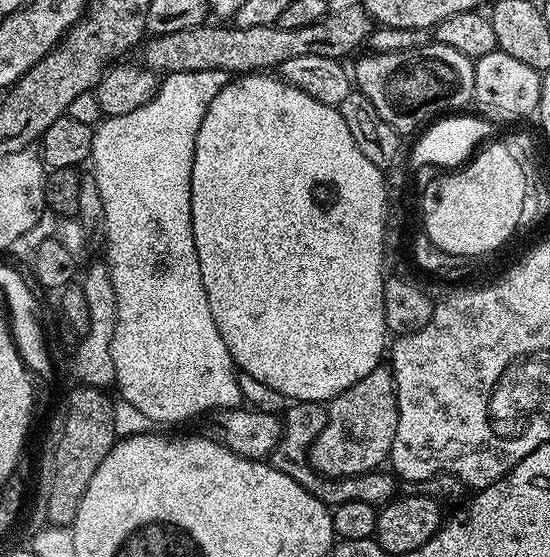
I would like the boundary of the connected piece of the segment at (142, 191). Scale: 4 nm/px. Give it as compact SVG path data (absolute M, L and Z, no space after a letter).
M206 70L205 72L177 72L166 75L159 83L159 90L141 108L133 108L133 112L125 112L125 116L104 117L94 127L93 148L90 165L95 165L93 177L97 184L97 192L101 192L101 204L105 204L105 239L107 238L107 256L105 263L112 278L113 291L116 293L117 328L113 332L111 351L113 352L113 368L115 369L115 386L119 394L139 414L144 414L151 422L187 422L198 414L210 415L217 410L234 410L243 402L243 393L239 387L239 374L235 361L229 356L229 348L225 348L225 340L221 340L221 332L217 332L217 324L213 324L213 312L209 312L209 296L205 296L205 284L201 280L201 264L197 260L197 244L193 240L193 220L191 219L191 173L195 159L195 141L197 128L201 128L201 120L205 120L205 112L209 112L209 104L213 104L213 96L225 88L229 76L223 70Z

